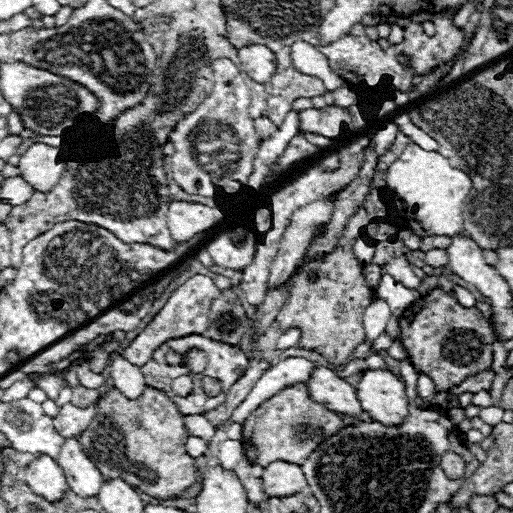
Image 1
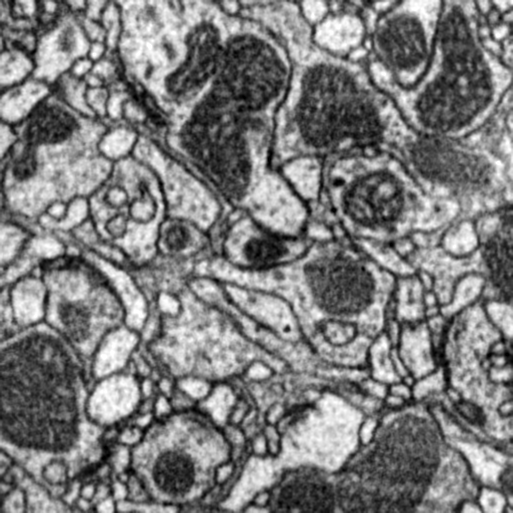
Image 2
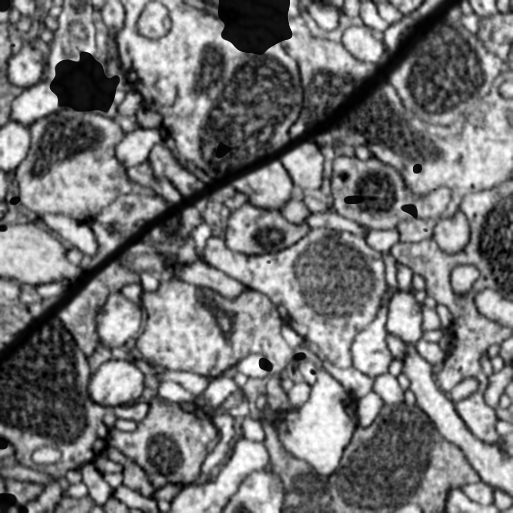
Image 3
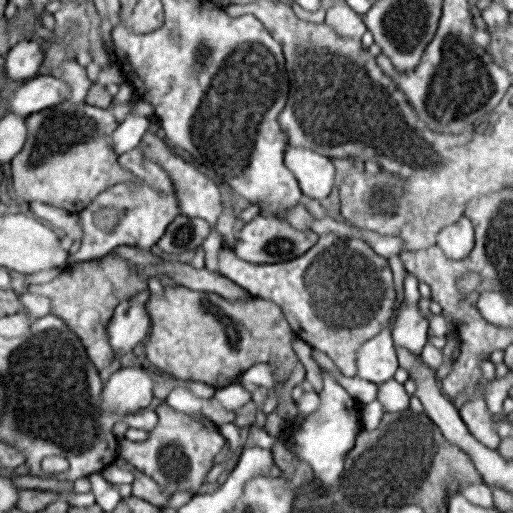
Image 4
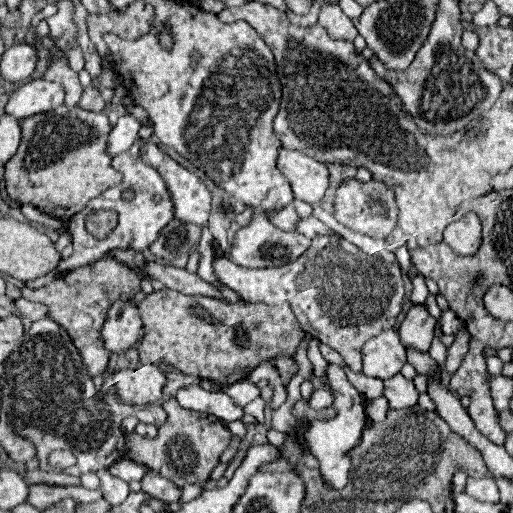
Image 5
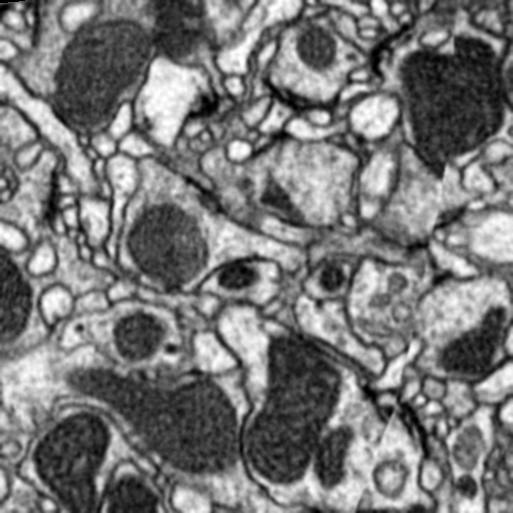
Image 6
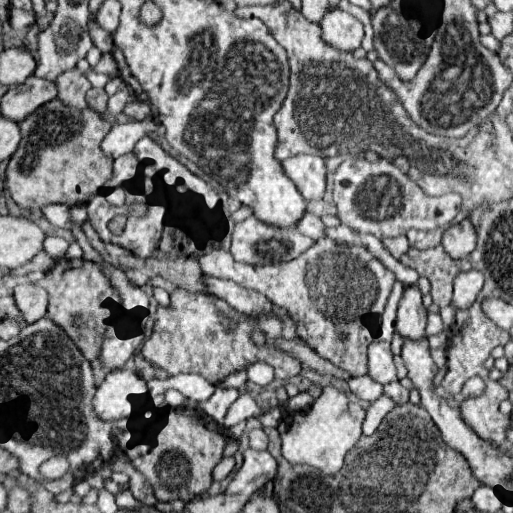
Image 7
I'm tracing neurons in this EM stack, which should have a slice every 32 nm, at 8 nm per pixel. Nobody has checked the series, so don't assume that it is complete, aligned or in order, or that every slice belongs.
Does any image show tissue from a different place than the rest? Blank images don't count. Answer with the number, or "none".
none

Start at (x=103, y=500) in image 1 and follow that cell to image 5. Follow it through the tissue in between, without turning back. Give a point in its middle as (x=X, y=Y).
(x=4, y=138)

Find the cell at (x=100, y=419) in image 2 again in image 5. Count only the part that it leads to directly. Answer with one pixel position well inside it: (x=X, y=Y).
(x=141, y=383)

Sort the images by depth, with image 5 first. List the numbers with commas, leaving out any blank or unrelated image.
5, 4, 3, 6, 7, 1, 2

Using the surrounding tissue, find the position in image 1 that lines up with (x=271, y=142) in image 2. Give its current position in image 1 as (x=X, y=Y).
(x=151, y=248)

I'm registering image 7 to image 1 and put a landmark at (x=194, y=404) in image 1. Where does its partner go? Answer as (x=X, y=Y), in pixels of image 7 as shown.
(x=98, y=208)

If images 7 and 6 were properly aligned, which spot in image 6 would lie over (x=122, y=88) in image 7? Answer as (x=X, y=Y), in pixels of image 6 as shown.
(x=409, y=401)

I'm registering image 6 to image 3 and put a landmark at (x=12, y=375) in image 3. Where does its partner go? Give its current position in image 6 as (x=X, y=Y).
(x=476, y=91)

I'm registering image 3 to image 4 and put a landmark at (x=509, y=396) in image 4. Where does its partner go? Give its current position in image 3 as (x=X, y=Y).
(x=505, y=392)

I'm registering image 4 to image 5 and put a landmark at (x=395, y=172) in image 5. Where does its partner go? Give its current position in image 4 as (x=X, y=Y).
(x=403, y=168)

